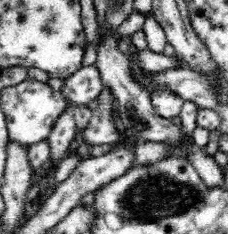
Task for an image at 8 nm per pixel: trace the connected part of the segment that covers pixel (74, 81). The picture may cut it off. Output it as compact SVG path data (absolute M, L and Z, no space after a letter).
M96 66L82 67L65 80L60 92L72 105L87 106L89 101L98 99L104 91L100 72Z

